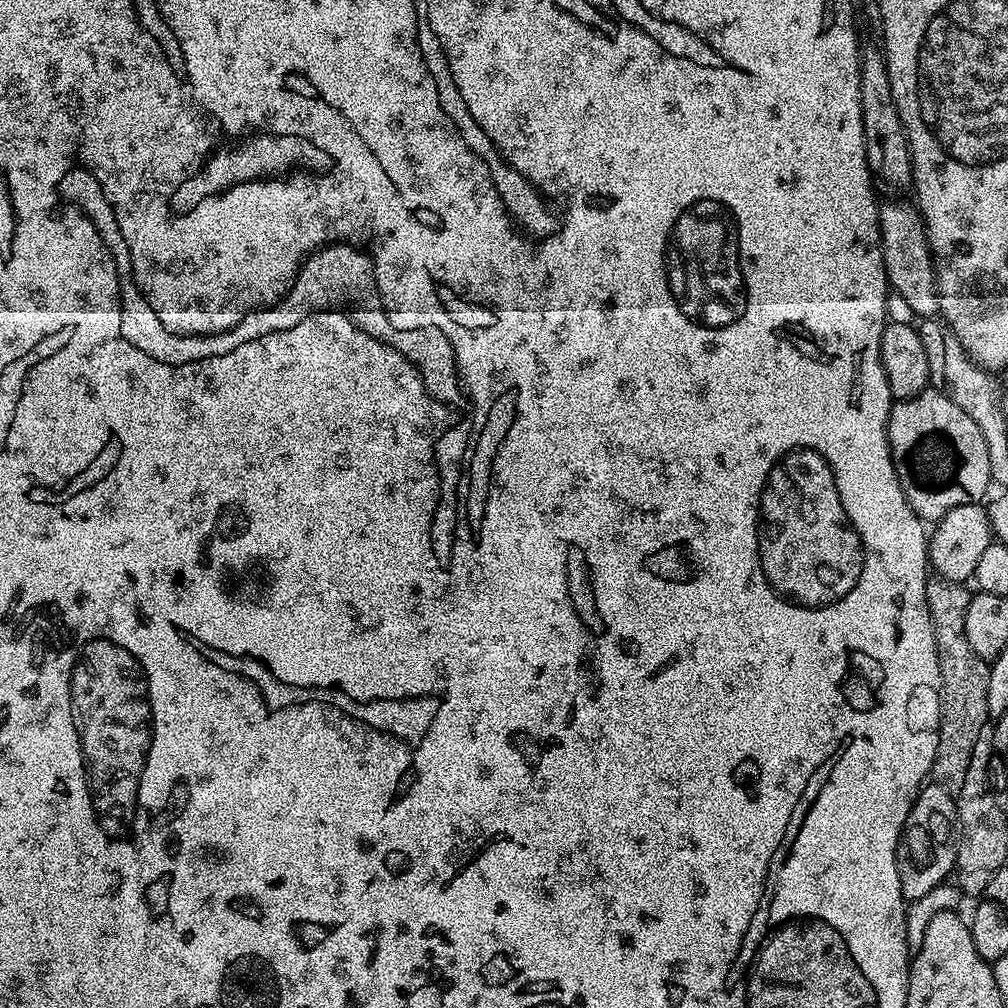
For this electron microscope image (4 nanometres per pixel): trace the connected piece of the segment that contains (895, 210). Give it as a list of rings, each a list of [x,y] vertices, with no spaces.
[[[888,200],[880,204],[880,245],[889,289],[910,305],[913,317],[935,317],[940,310],[940,295],[936,289],[936,265],[932,262],[924,220],[920,217],[920,209],[915,203]]]

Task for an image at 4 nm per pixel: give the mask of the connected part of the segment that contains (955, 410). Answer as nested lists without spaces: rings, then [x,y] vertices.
[[[926,390],[922,394],[918,394],[909,400],[895,401],[892,406],[892,413],[888,419],[888,445],[890,446],[890,454],[894,462],[894,470],[898,474],[898,482],[902,486],[902,494],[906,494],[906,502],[910,502],[914,514],[918,514],[921,520],[925,522],[938,522],[950,510],[954,510],[954,506],[966,506],[967,504],[983,501],[985,497],[989,495],[988,488],[990,489],[990,485],[992,484],[989,455],[986,452],[986,441],[982,438],[982,433],[978,430],[977,423],[975,423],[961,407],[956,406],[943,390],[932,391],[933,390]]]

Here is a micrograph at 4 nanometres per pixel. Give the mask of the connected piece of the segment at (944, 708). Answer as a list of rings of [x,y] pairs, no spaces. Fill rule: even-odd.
[[[939,578],[929,579],[926,586],[940,671],[940,733],[930,776],[935,783],[953,794],[962,790],[962,782],[966,782],[966,770],[970,770],[974,742],[978,742],[978,734],[982,734],[990,720],[986,710],[989,661],[978,658],[978,654],[970,650],[970,642],[966,642],[966,606],[970,592],[964,588],[967,587],[963,583]]]

